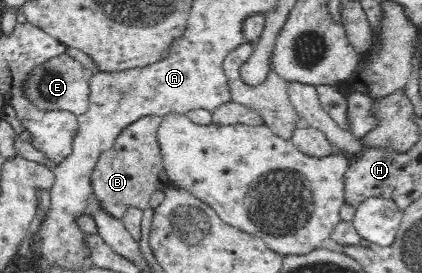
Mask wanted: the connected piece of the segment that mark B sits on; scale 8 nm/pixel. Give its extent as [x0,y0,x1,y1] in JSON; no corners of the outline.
[90,116,169,219]

